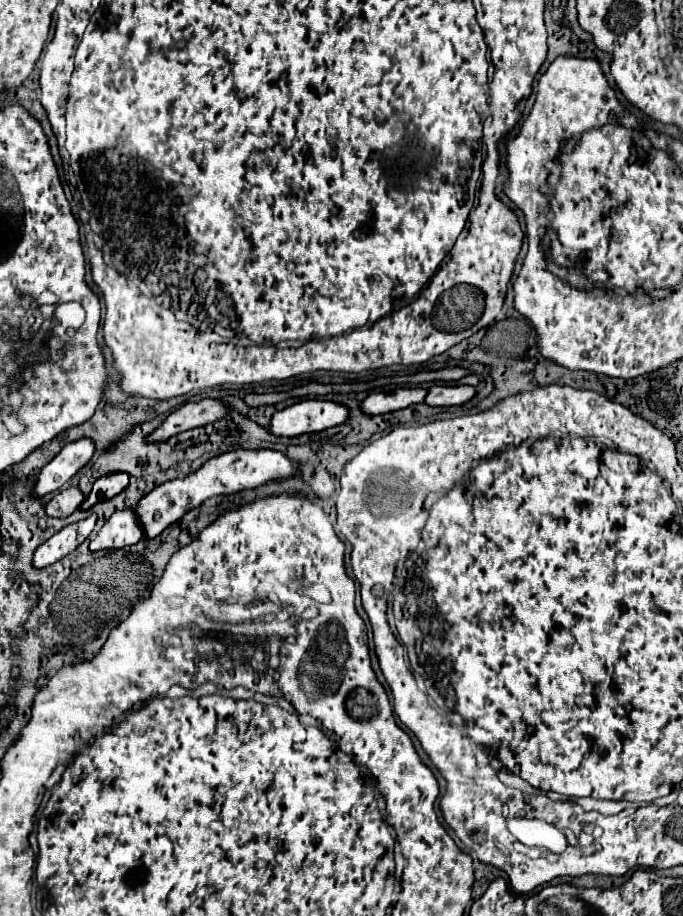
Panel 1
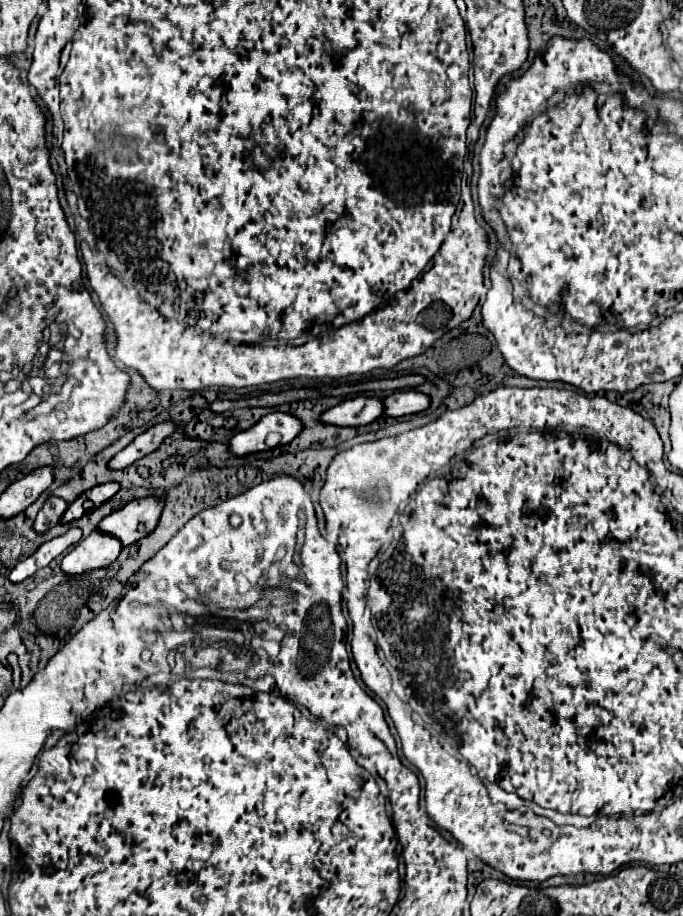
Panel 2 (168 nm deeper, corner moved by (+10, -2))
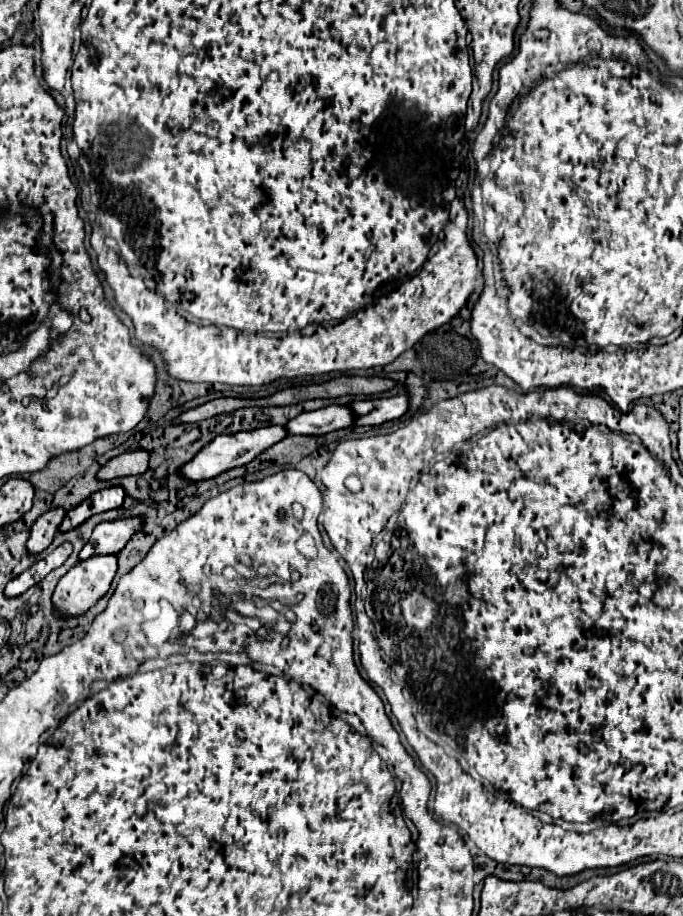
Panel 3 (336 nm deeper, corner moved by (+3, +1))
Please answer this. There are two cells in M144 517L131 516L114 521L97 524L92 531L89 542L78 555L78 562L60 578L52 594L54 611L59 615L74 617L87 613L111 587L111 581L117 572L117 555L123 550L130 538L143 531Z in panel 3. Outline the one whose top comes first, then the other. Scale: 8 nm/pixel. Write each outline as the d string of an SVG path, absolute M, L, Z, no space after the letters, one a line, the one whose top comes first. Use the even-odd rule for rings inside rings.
M131 516L114 521L97 524L92 531L89 542L78 555L79 559L95 557L99 554L118 554L130 538L143 531L144 517Z
M99 554L95 557L79 559L62 578L60 578L52 594L54 611L59 615L74 617L87 613L111 587L111 581L117 572L118 558L114 554Z

